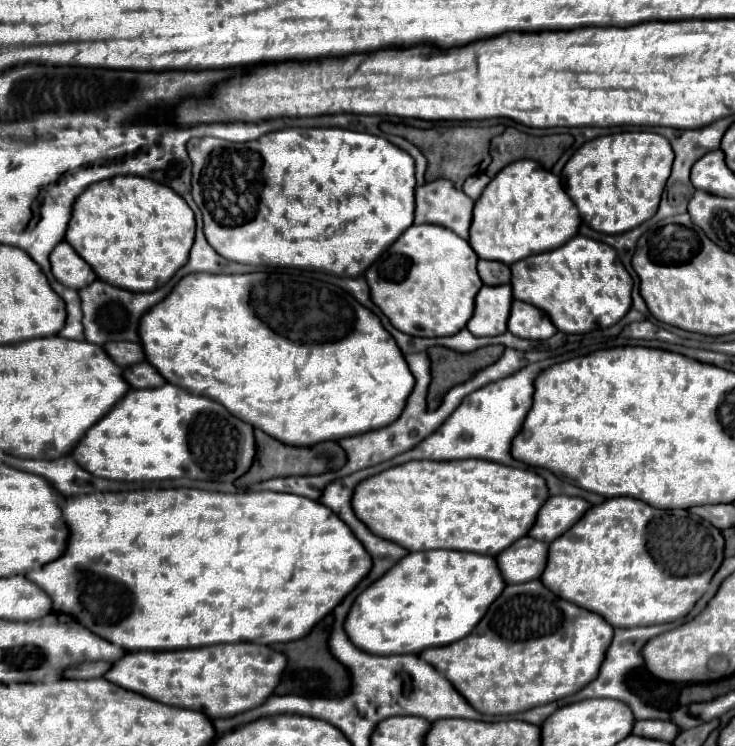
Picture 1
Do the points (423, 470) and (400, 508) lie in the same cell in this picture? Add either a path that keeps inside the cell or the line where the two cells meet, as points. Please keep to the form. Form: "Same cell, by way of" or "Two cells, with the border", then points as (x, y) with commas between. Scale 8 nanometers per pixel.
Same cell, by way of (435, 489), (421, 496)

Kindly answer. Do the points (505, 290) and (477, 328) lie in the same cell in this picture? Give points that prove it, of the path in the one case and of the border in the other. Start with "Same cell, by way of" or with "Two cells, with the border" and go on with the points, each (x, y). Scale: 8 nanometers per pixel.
Same cell, by way of (498, 315)

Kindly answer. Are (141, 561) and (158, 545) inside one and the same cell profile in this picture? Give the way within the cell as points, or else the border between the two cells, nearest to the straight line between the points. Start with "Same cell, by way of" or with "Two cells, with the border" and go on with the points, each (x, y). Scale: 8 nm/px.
Same cell, by way of (150, 551)

